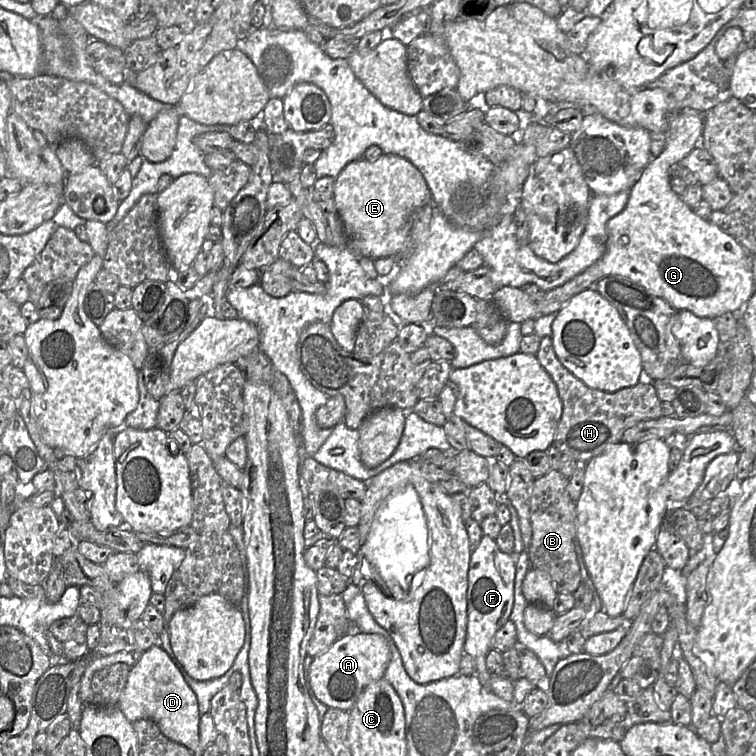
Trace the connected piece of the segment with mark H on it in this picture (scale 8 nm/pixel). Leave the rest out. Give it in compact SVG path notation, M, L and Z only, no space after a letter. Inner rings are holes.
M550 336L541 338L535 354L542 367L557 386L562 401L562 415L552 445L562 454L572 455L577 461L588 462L602 454L610 445L621 442L623 433L635 424L662 417L661 401L651 381L641 373L640 382L616 392L592 389L575 377L557 358Z

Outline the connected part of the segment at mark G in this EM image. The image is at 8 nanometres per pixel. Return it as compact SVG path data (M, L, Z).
M684 108L672 119L666 132L664 150L650 160L639 179L629 189L629 199L625 208L608 221L608 238L603 256L568 282L546 291L542 299L536 301L537 318L557 313L574 295L585 289L594 289L594 284L599 279L609 275L623 276L652 295L664 299L677 311L686 310L701 318L714 319L725 313L741 312L755 291L752 255L733 236L709 220L696 215L671 189L669 183L670 166L680 162L697 146L701 146L704 124L705 112L691 108Z

